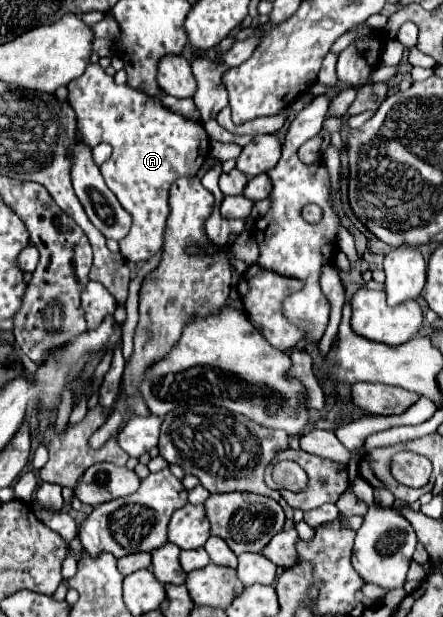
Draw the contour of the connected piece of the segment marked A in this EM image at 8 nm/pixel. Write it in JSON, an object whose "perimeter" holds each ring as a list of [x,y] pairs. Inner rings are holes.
{"perimeter":[[[94,63],[86,67],[84,75],[80,75],[68,85],[68,91],[70,91],[68,103],[76,111],[78,133],[82,141],[88,143],[90,147],[98,143],[112,145],[112,155],[106,163],[100,165],[100,173],[108,189],[118,197],[120,205],[132,215],[132,229],[128,237],[120,241],[120,251],[132,263],[148,261],[156,251],[162,249],[162,243],[164,243],[164,227],[166,227],[166,217],[170,213],[168,191],[176,179],[195,176],[202,167],[202,163],[208,159],[210,155],[208,133],[204,131],[204,125],[200,121],[190,121],[190,119],[186,121],[186,117],[166,109],[158,99],[148,97],[140,91],[134,91],[128,85],[116,85],[114,79],[106,75],[100,65],[94,65]]]}

